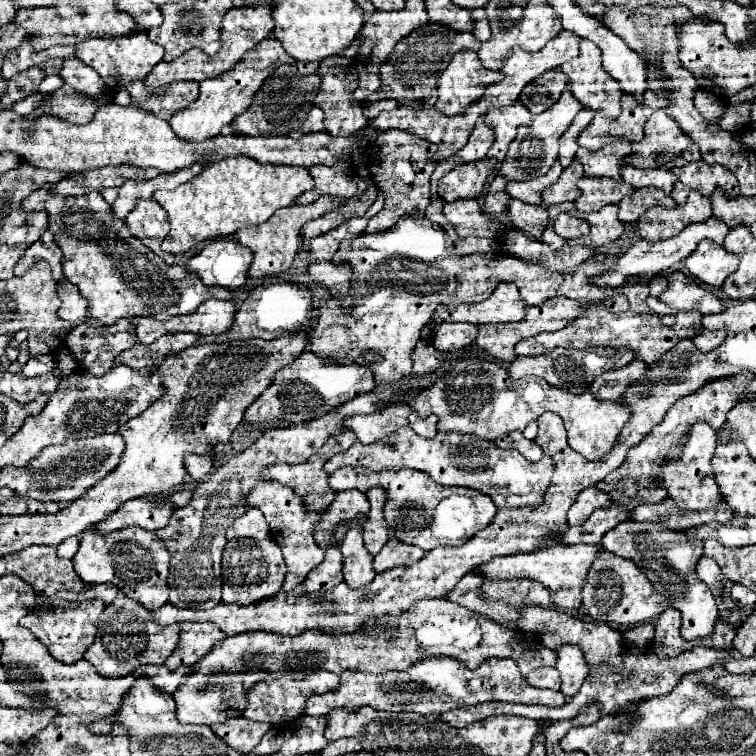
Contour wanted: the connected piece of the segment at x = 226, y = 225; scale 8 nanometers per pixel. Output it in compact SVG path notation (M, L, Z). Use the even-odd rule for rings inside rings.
M226 157L208 165L188 183L174 191L158 191L154 199L168 213L170 233L162 241L164 253L186 253L202 241L234 235L242 227L266 221L276 209L290 207L314 181L304 167L288 165L260 165L250 157Z

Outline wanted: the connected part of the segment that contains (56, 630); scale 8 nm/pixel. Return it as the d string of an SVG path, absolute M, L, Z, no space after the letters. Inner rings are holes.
M46 598L42 602L42 607L50 607L49 611L36 611L28 613L22 619L24 627L30 627L30 631L52 651L52 657L66 664L74 664L82 659L84 651L94 643L96 637L96 627L98 627L98 617L106 603L102 599L88 599L87 601L63 602L60 598Z

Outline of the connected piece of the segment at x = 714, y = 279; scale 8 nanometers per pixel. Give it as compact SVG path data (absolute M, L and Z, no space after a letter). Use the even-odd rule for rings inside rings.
M702 241L702 245L698 245L698 249L684 263L692 277L706 285L720 287L738 267L738 257L726 253L724 247L718 247L712 241Z

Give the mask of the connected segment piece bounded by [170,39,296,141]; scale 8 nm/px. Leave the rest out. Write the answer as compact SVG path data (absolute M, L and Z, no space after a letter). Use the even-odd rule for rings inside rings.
M264 39L260 45L250 49L238 65L234 65L230 71L222 73L222 77L212 77L200 83L200 97L184 111L178 111L172 115L170 125L178 137L184 141L204 141L222 131L222 127L228 127L236 115L242 115L250 103L254 93L260 89L262 81L280 65L294 65L296 59L290 57L282 45L274 39Z

